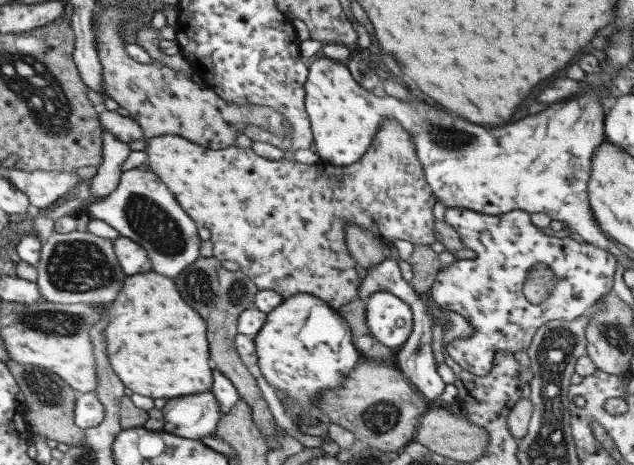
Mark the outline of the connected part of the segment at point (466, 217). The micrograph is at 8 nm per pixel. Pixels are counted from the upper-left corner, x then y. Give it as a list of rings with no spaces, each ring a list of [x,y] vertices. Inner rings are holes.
[[[450,207],[445,208],[444,211],[444,221],[447,224],[450,224],[450,227],[453,227],[460,236],[460,240],[462,240],[462,246],[466,249],[472,249],[475,255],[473,259],[458,259],[458,260],[449,260],[448,263],[444,265],[444,269],[440,269],[440,273],[436,276],[435,284],[432,285],[432,293],[431,297],[436,303],[438,308],[450,310],[453,313],[458,313],[461,317],[464,317],[468,324],[472,327],[473,333],[469,339],[466,340],[453,340],[445,349],[444,352],[448,355],[461,369],[464,369],[470,372],[471,375],[475,377],[486,377],[488,372],[492,369],[492,362],[494,360],[494,354],[496,352],[510,352],[512,355],[518,354],[521,351],[527,351],[529,344],[531,343],[532,337],[536,332],[538,327],[546,324],[548,321],[571,321],[571,319],[578,318],[582,315],[586,315],[592,307],[592,303],[598,299],[598,297],[602,297],[604,293],[610,292],[612,289],[612,283],[614,279],[614,271],[616,271],[616,261],[613,255],[610,255],[608,251],[604,251],[604,249],[598,249],[598,247],[594,247],[594,245],[590,245],[584,241],[579,240],[577,237],[573,236],[570,233],[565,234],[553,234],[548,230],[542,230],[536,228],[529,220],[529,213],[525,211],[520,211],[520,209],[509,211],[508,213],[502,213],[500,215],[492,214],[488,215],[485,213],[476,213],[475,210],[464,209],[460,207]],[[540,263],[544,264],[552,271],[553,275],[556,275],[556,284],[550,288],[550,294],[542,300],[542,302],[538,304],[532,304],[528,300],[525,299],[522,293],[522,286],[527,277],[529,271],[528,269],[532,267],[532,265]]]

